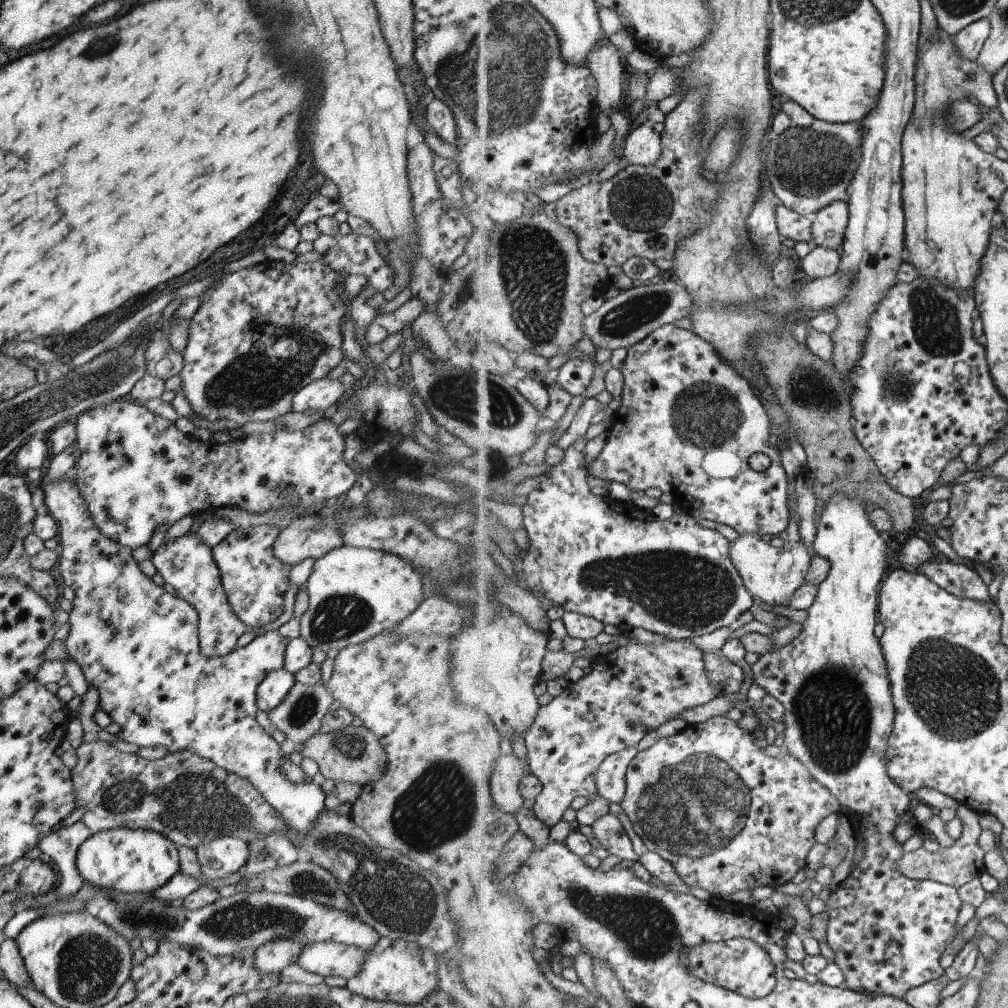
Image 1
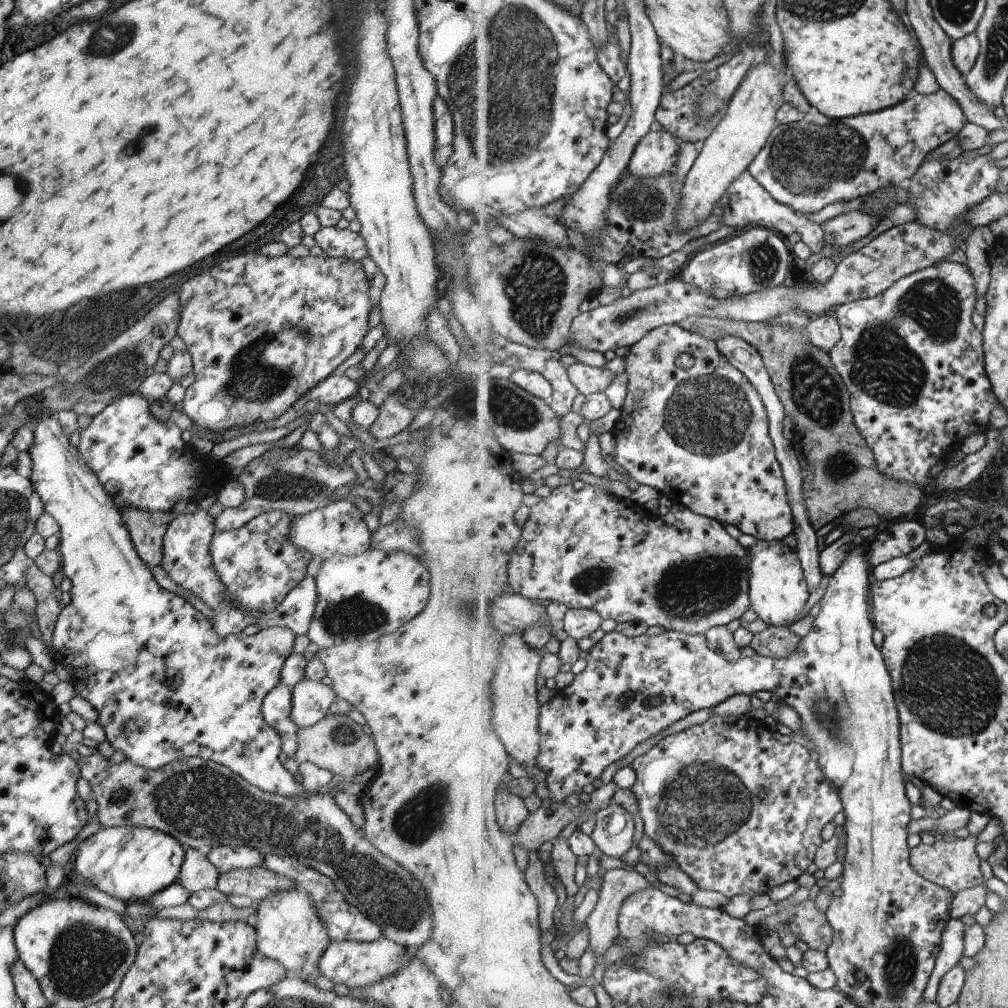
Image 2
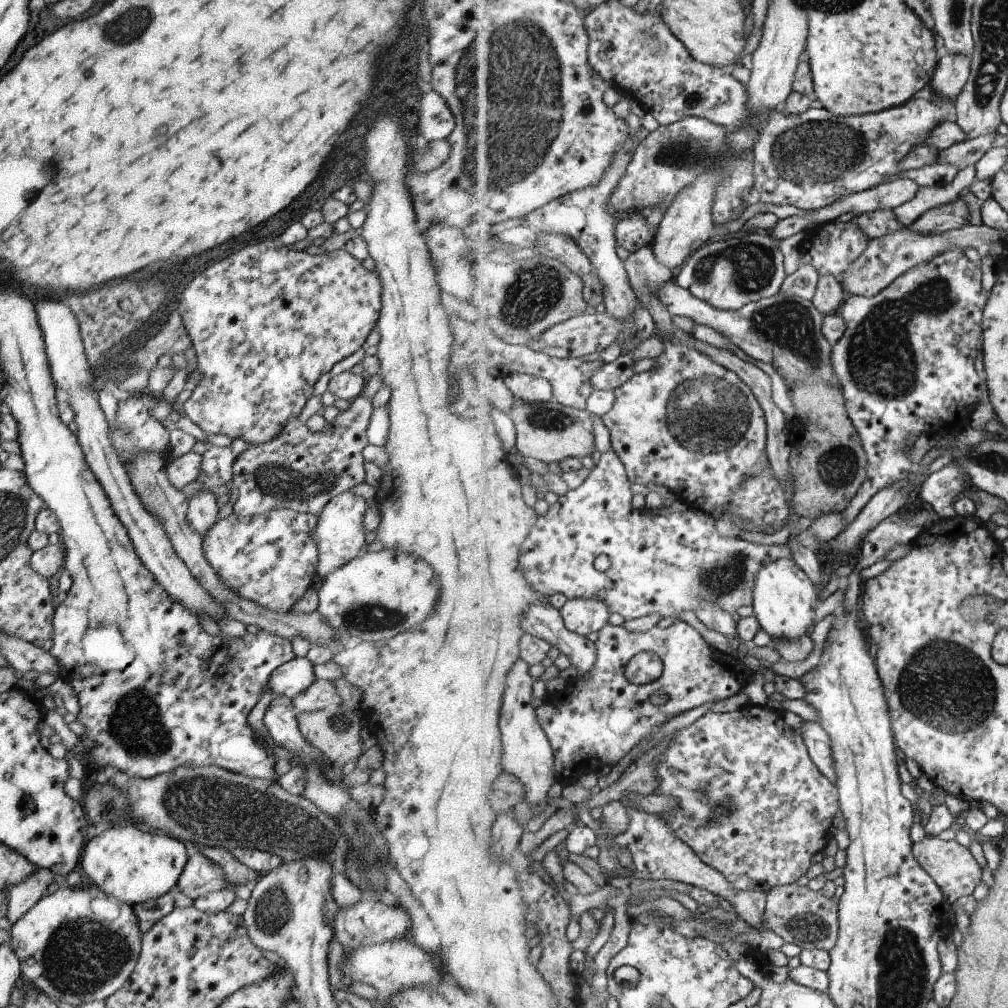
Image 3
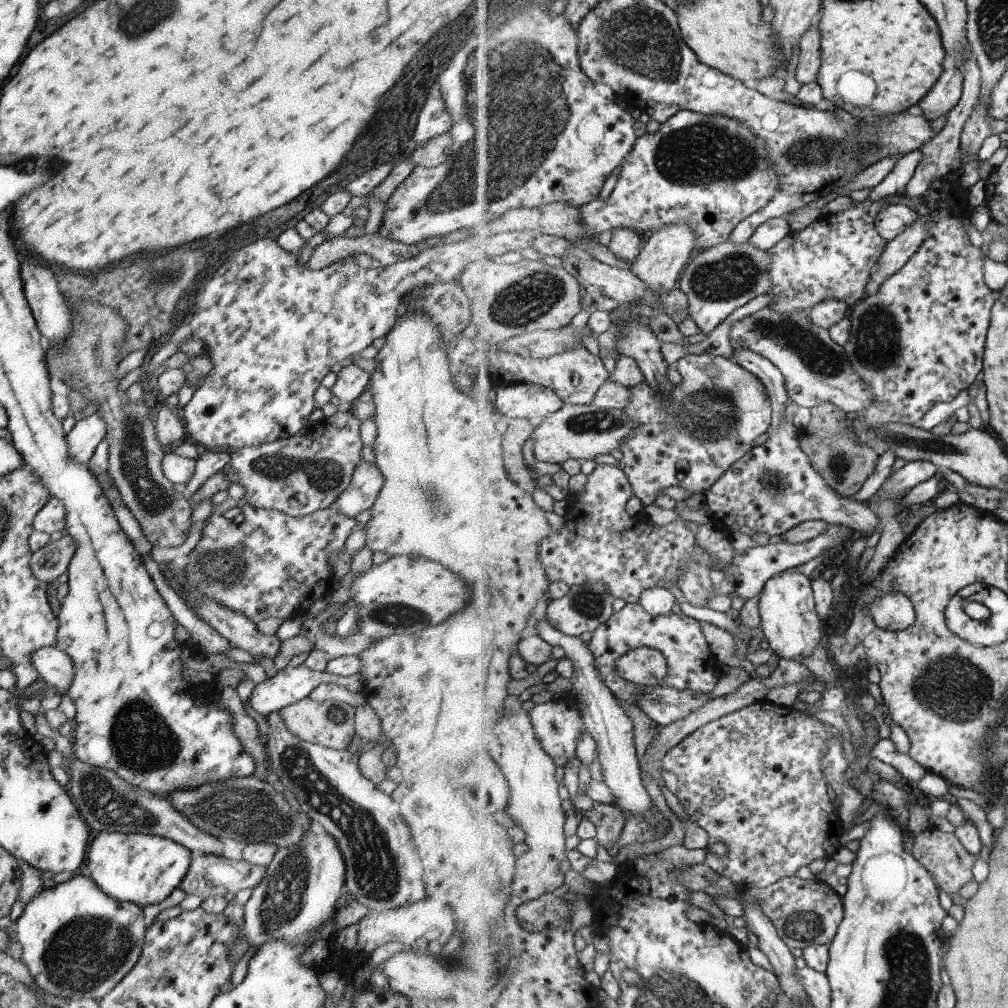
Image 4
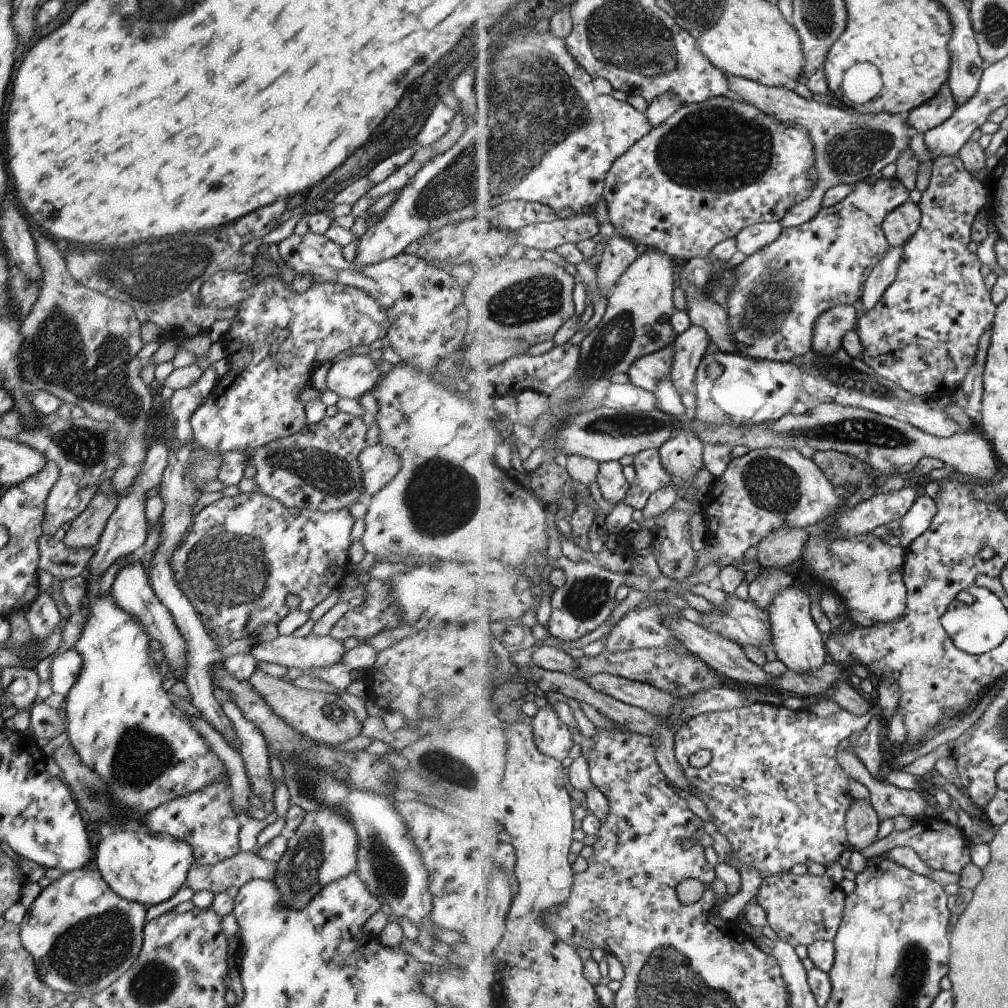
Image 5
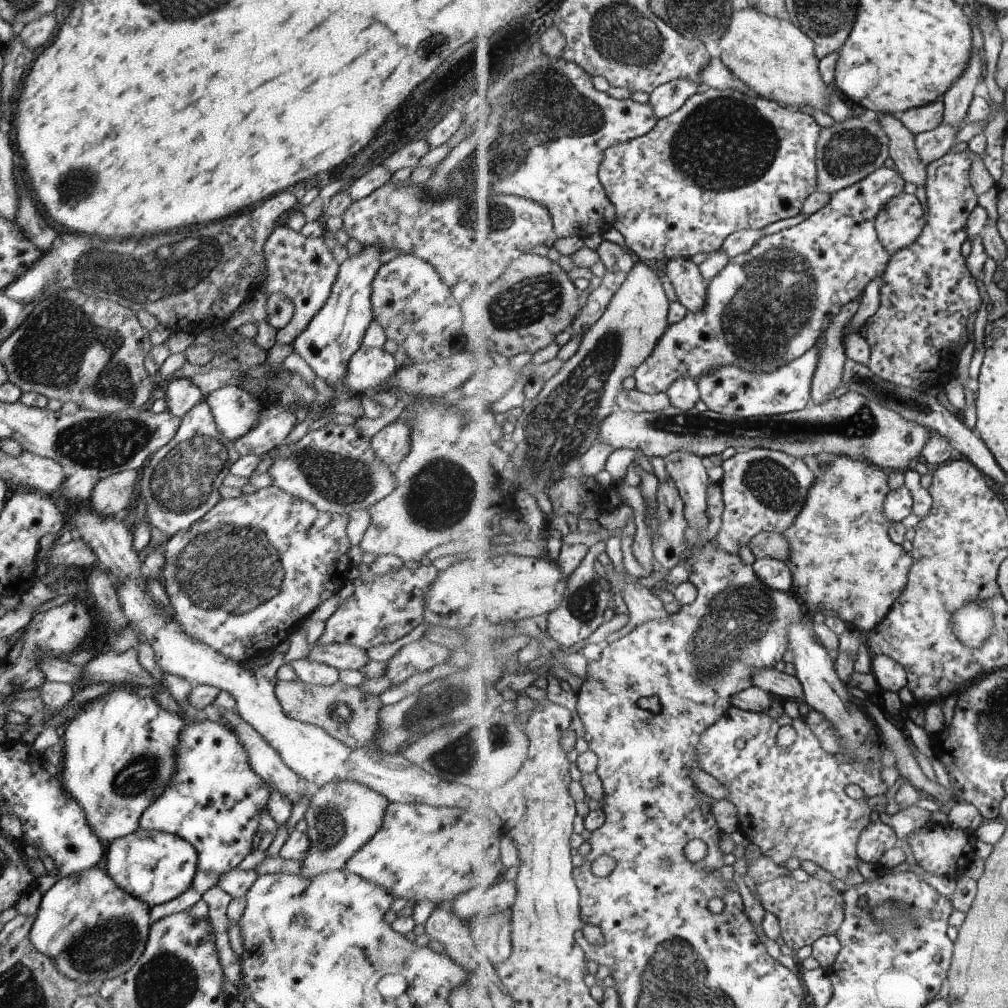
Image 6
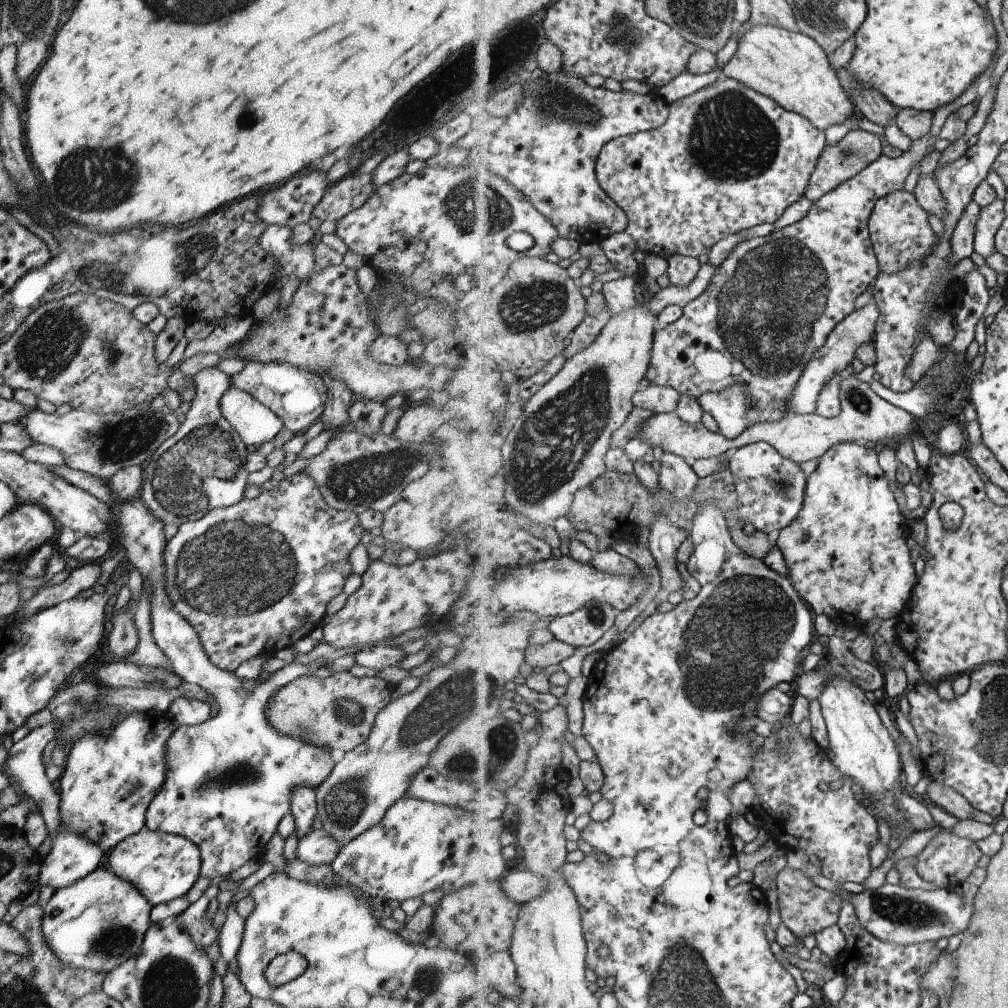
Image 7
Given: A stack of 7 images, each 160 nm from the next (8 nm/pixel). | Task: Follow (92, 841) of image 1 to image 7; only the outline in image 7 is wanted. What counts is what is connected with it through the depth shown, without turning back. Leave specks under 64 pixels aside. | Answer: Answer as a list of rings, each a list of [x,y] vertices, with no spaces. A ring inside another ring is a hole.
[[[144,826],[111,849],[107,864],[115,876],[132,884],[151,906],[155,906],[183,897],[195,884],[200,874],[200,852],[190,840],[182,836],[150,831]]]

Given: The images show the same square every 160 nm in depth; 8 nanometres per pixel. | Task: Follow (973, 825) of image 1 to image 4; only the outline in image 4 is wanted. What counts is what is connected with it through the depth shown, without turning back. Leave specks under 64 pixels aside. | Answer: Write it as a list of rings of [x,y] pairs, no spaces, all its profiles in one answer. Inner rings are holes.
[[[930,826],[916,836],[911,853],[916,856],[917,860],[921,861],[921,864],[924,864],[925,868],[928,868],[928,871],[937,880],[937,884],[949,896],[959,892],[967,882],[975,879],[974,866],[976,856],[964,847],[964,844],[954,832],[942,832],[939,828]]]

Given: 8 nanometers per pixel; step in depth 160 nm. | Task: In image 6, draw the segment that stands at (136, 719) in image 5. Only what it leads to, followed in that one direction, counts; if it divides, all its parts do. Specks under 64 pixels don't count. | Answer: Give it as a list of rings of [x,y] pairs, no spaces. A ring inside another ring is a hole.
[[[117,683],[117,684],[122,684],[125,688],[119,688],[119,690],[115,690],[113,692],[109,692],[104,694],[103,696],[93,699],[87,704],[84,704],[82,706],[82,710],[79,711],[65,726],[64,728],[64,734],[63,734],[63,743],[61,743],[62,746],[62,752],[61,752],[61,763],[59,767],[59,773],[58,773],[58,778],[59,782],[62,786],[62,789],[65,791],[67,795],[70,796],[71,799],[74,800],[75,803],[78,804],[78,807],[81,808],[83,816],[85,817],[86,823],[89,825],[89,828],[93,831],[93,834],[101,840],[101,842],[109,842],[111,843],[112,840],[127,836],[128,834],[131,834],[133,831],[136,831],[138,829],[138,820],[139,817],[141,816],[141,813],[151,804],[158,796],[161,796],[161,793],[163,792],[163,789],[165,788],[165,785],[169,782],[170,776],[173,774],[174,771],[174,746],[176,745],[177,739],[178,739],[178,734],[179,731],[181,730],[181,727],[184,725],[183,718],[181,716],[176,715],[175,713],[166,711],[165,709],[162,709],[151,697],[144,697],[140,698],[139,696],[135,694],[131,694],[129,692],[129,688],[137,688],[137,686],[133,686],[131,683]]]

